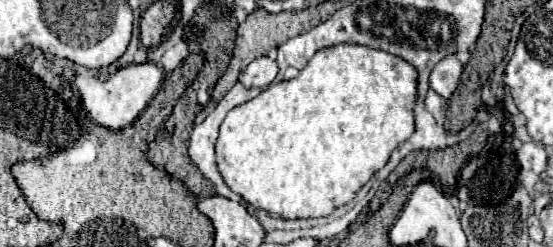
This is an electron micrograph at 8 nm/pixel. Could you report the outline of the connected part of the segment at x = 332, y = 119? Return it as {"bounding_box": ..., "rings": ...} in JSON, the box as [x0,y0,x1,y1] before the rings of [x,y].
{"bounding_box":[216,44,418,220],"rings":[[[336,44],[330,48],[322,48],[312,56],[312,60],[306,64],[304,70],[300,70],[300,74],[296,78],[286,80],[286,82],[278,82],[278,84],[270,84],[260,96],[256,96],[250,102],[244,102],[244,104],[240,104],[228,112],[228,116],[224,118],[224,122],[220,126],[220,136],[216,142],[218,170],[232,192],[240,194],[248,204],[252,204],[256,208],[268,210],[272,216],[290,218],[290,220],[292,218],[328,216],[338,206],[348,204],[354,198],[354,194],[380,168],[386,166],[392,150],[396,150],[402,142],[406,142],[414,134],[414,130],[416,130],[416,122],[414,122],[416,100],[418,100],[418,70],[412,64],[408,64],[406,60],[402,60],[394,54],[388,54],[384,50],[374,50],[370,46],[358,46],[358,44]]]}

